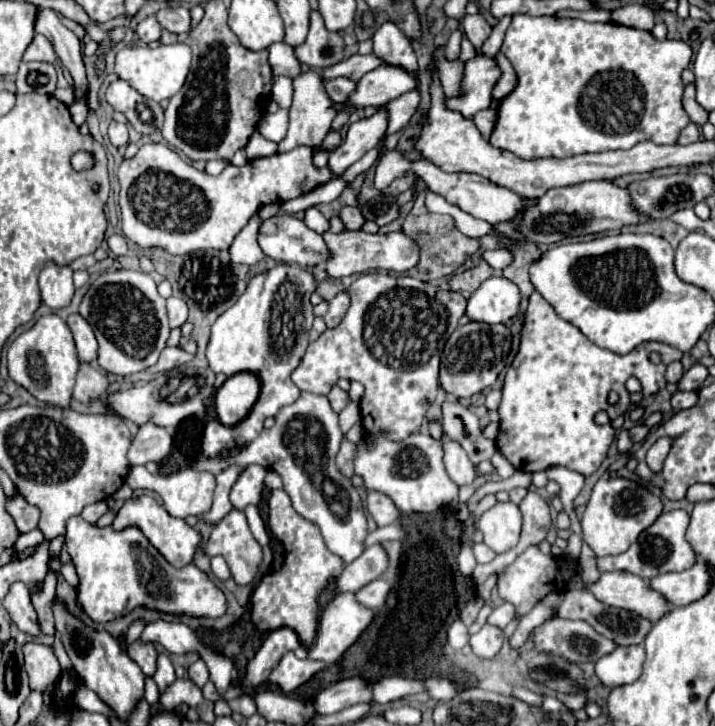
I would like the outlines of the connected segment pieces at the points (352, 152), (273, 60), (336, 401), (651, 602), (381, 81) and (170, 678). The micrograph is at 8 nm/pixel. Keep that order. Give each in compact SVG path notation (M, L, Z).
M385 107L377 109L371 117L351 123L345 141L329 157L329 169L337 177L341 177L349 165L359 161L369 149L373 149L385 137L387 125L389 113L385 111Z
M283 41L269 47L269 65L273 69L273 75L285 75L291 79L301 75L301 63L297 63L293 49Z
M333 385L333 389L329 391L327 399L329 399L329 403L331 403L333 411L337 411L337 413L339 413L347 403L349 403L349 395L347 395L343 389L339 389L337 385Z
M627 571L601 573L599 581L589 585L589 591L605 605L633 611L651 623L659 621L669 611L669 601L653 591L649 583Z
M385 63L359 79L355 93L349 97L349 103L357 109L367 105L381 107L415 89L417 85L417 75L409 75L409 71L401 71L401 67L389 67L389 63Z
M159 655L159 659L157 659L157 673L155 673L155 683L157 683L157 687L159 687L159 693L163 693L169 685L173 685L175 683L175 671L173 671L173 665L171 665L171 661L169 661L169 657L167 655Z

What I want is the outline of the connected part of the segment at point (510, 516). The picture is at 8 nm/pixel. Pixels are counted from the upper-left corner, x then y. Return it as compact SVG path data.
M511 501L497 503L479 517L479 529L483 531L485 545L497 555L511 551L521 533L521 511Z

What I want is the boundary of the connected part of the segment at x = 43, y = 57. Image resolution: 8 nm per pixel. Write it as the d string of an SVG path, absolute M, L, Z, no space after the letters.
M35 35L31 45L27 47L25 55L23 55L23 61L47 61L47 63L53 63L57 59L55 51L53 51L53 45L49 43L49 39L45 39L43 35Z

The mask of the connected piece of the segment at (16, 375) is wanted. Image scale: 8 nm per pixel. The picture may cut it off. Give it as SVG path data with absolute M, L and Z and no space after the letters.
M55 313L41 317L35 327L21 333L9 347L9 377L25 387L35 399L51 403L55 407L67 407L73 399L73 383L81 369L81 359L75 349L73 333L67 323Z

